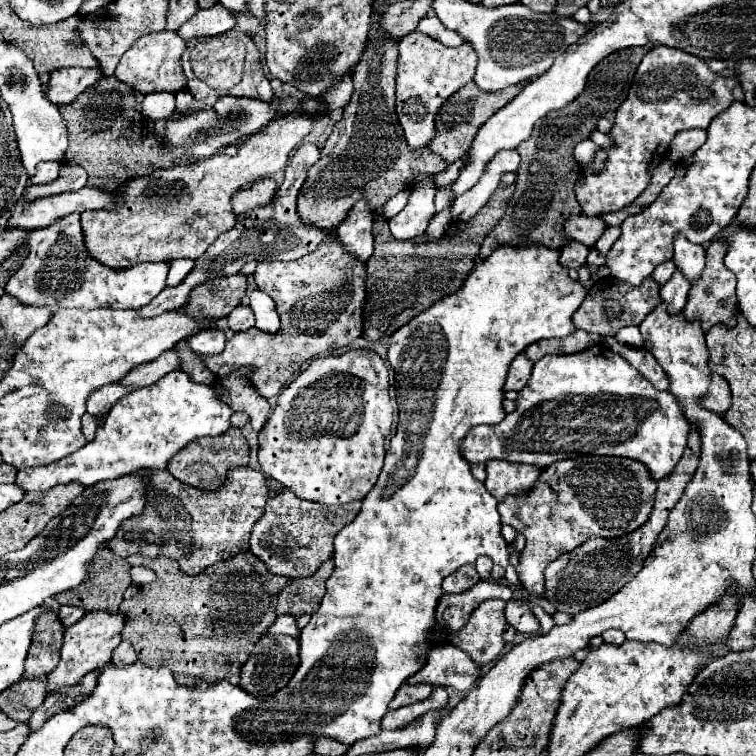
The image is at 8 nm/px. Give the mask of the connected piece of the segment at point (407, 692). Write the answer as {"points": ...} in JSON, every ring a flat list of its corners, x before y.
{"points":[[404,683,404,685,398,689,396,697,390,701,388,709,392,711,392,709,404,707,404,705,412,705,412,703,424,701,424,699,428,699,428,697,430,697,432,689,434,689,434,687,432,687,432,685,428,685,428,683,418,683,418,685,410,685,410,683]]}

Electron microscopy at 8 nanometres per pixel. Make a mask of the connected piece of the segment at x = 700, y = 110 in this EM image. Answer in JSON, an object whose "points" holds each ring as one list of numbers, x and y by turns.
{"points":[[664,45,652,47,652,51,648,55,644,55,636,75,634,75,634,83,630,87,626,101,616,111,616,121,610,131,610,137,614,139,614,147,606,149,606,153,608,153,606,169,598,175,584,173,584,177,578,179,578,183,576,183,576,199,582,207,582,213,588,217,598,217,604,213,614,213,614,211,630,205,648,187,650,175,656,169,656,165,660,165,660,161,664,159,674,135,684,129,708,129,710,121,716,115,720,115,722,111,726,111,732,105,732,101,744,101,742,87,736,79,716,75,714,71,710,71,706,61,696,55,684,53,680,49,664,47]]}

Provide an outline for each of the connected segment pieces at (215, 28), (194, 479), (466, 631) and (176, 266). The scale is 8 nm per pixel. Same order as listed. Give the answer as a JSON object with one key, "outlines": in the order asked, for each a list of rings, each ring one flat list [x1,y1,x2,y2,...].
{"outlines":[[[216,3,212,5,212,9,198,9,196,15,178,29,178,35,188,41,190,37,220,35,234,27,236,27,236,17,232,17,232,11]],[[230,427,228,433,222,433,218,437,202,437,202,439,190,441,184,449,180,449,176,457,172,457,172,461,168,461,168,471,178,481,184,481,202,491,212,491,212,489,222,487,226,473,230,469,248,465,248,459,250,459,250,449,242,431,236,427]],[[488,599,480,603,480,607,470,615,466,627,458,633,448,633,436,625,432,631,432,647,452,643,470,653,478,665,494,661,506,645,502,637,506,627,504,605,506,603,502,599]],[[176,259,176,261,172,261,170,271,168,271,168,279,166,279,166,287,180,285,186,279,186,275,192,271,192,267,194,267,192,259]]]}

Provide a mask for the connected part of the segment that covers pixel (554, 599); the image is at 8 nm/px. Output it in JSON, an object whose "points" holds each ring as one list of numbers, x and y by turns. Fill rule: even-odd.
{"points":[[692,429,690,437,688,437,688,447,686,447,680,463,676,465,674,473,658,483,650,519,630,535,624,535,620,539,592,537,586,543,582,543,580,547,564,553,556,561,552,561,544,573,546,575,546,599,558,611,576,615,582,609,590,609,590,607,604,603,608,597,612,597,612,593,616,593,620,587,624,587,644,567,644,561,656,543,656,537,660,535,660,531,664,529,664,525,668,521,670,509,676,505,676,501,680,499,680,493,694,477,698,461,700,461,700,433,696,433,696,429]]}

